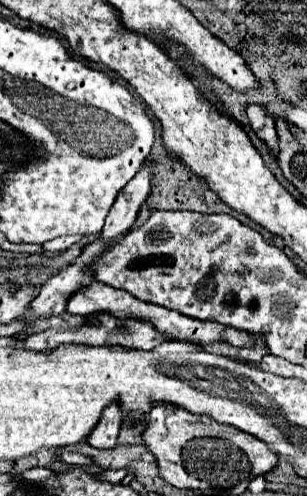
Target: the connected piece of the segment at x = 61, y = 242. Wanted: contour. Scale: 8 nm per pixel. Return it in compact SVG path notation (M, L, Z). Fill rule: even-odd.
M83 235L61 236L44 243L43 247L45 251L49 252L63 251L70 248L74 243L80 241L82 238Z

